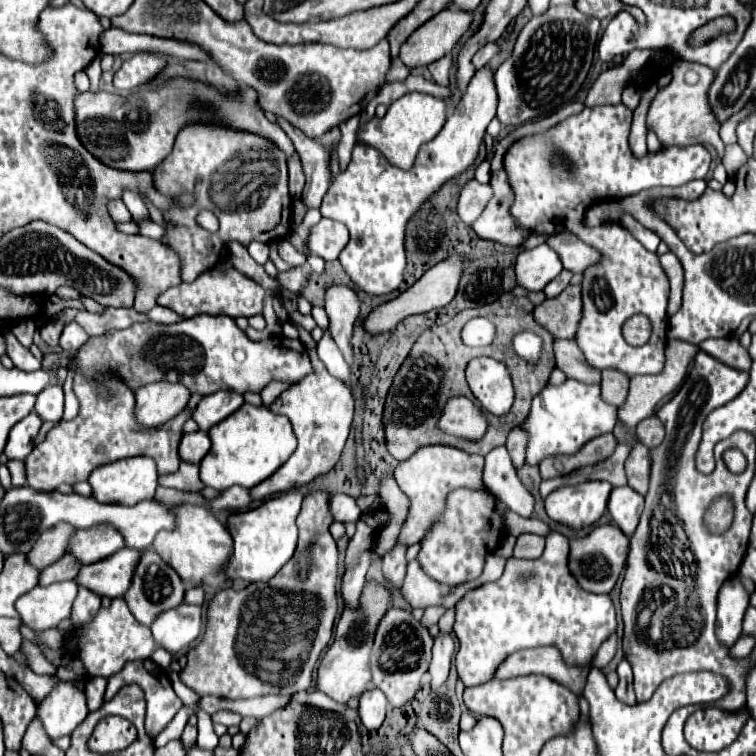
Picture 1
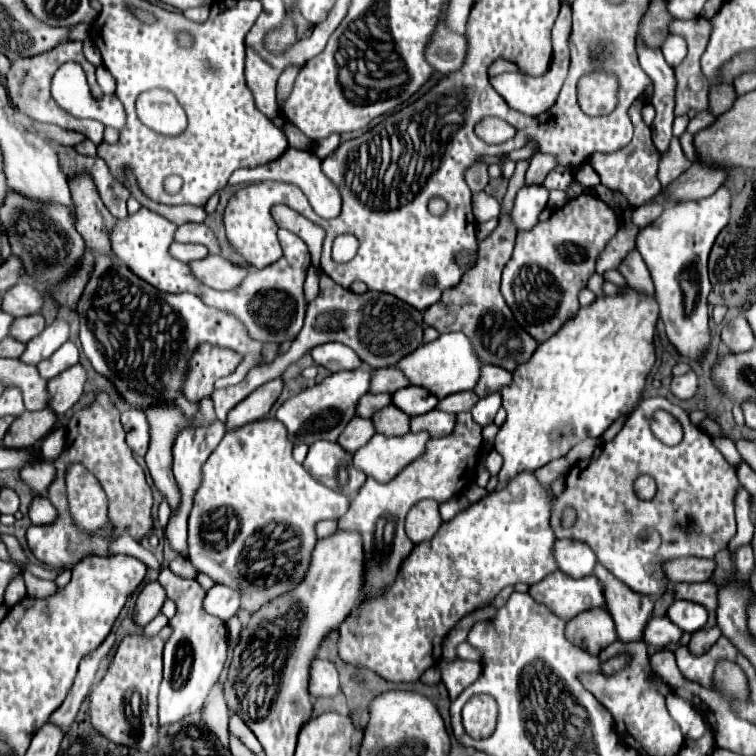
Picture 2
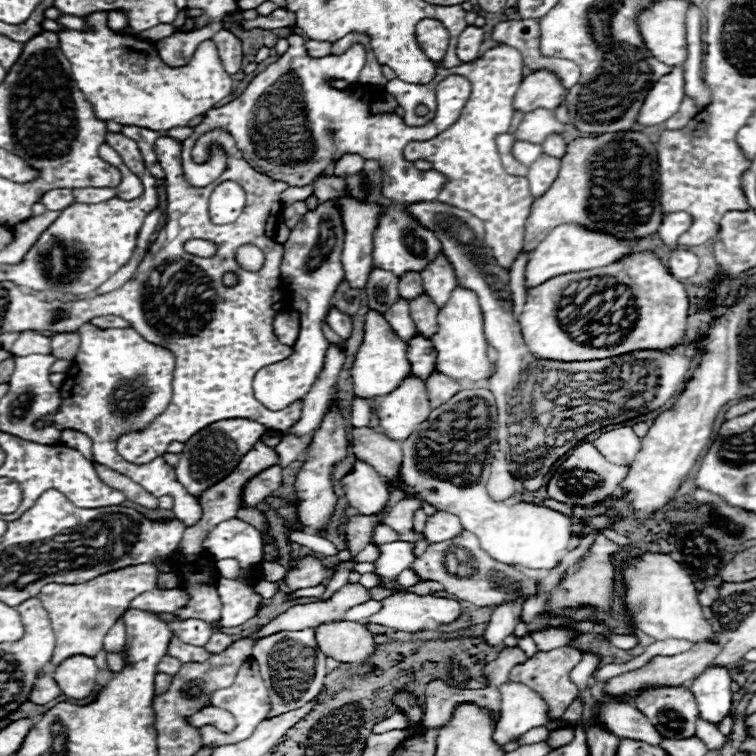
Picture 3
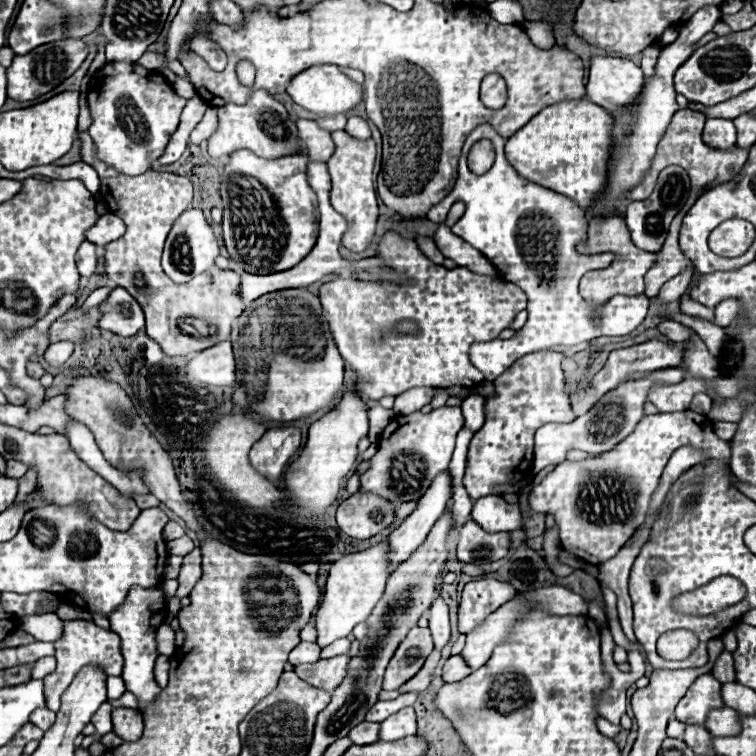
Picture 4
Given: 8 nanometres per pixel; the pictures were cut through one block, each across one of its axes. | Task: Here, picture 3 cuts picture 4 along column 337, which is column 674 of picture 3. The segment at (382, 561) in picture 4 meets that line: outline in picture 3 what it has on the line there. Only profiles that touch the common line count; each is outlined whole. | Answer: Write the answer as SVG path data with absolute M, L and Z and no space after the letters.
M642 554L636 564L624 564L624 584L628 588L624 604L626 604L626 614L634 618L636 628L642 630L644 634L652 636L654 640L688 640L692 644L698 642L716 642L714 630L708 624L708 620L702 616L702 606L698 604L698 592L694 588L692 578L680 568L678 562L670 560L666 554Z

